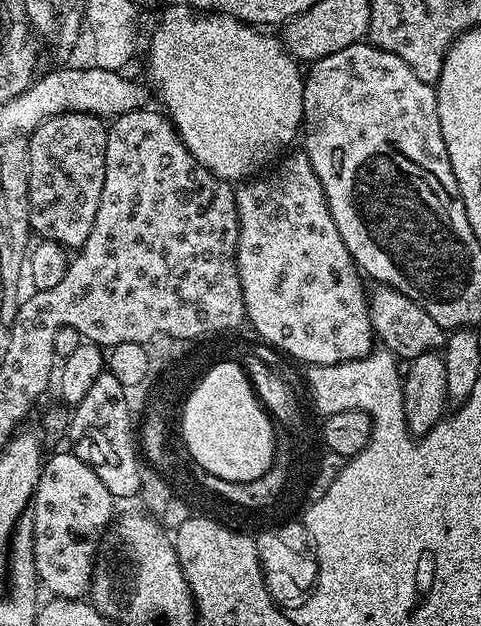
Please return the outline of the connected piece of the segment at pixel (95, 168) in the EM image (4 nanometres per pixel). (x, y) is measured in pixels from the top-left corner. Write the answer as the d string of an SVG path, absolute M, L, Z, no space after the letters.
M62 112L51 116L28 137L29 227L42 239L53 240L65 248L80 248L91 232L102 197L106 177L106 134L104 121L85 112Z

